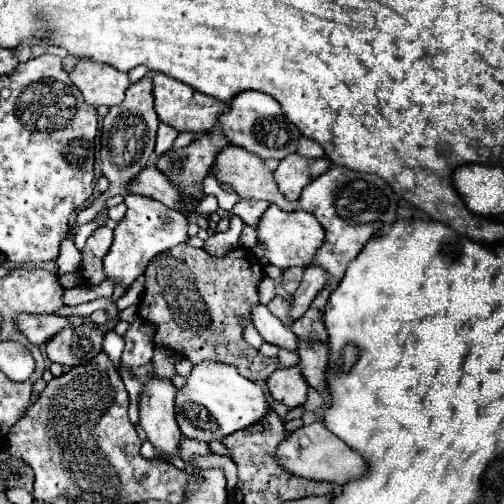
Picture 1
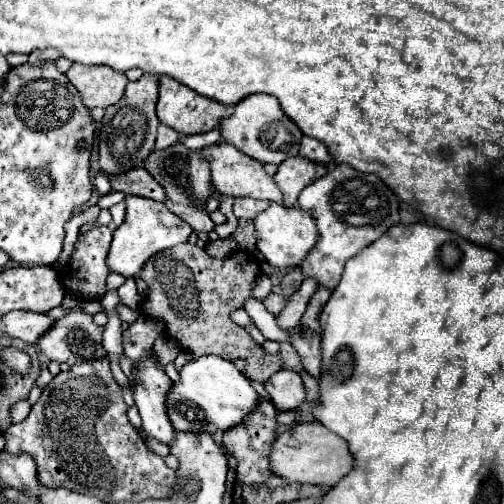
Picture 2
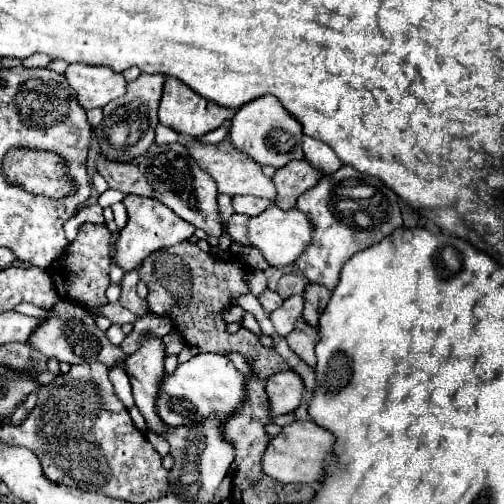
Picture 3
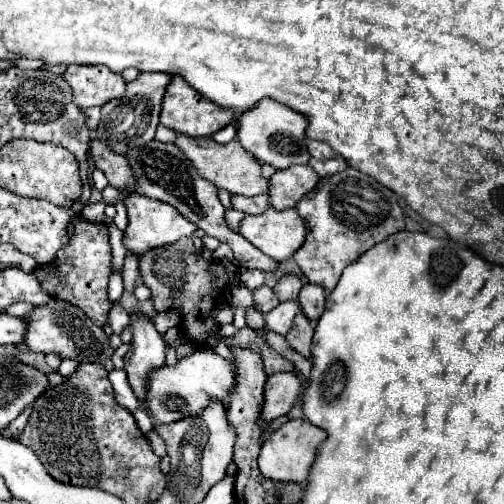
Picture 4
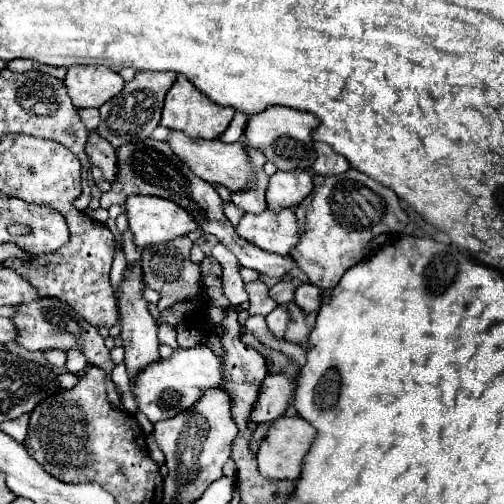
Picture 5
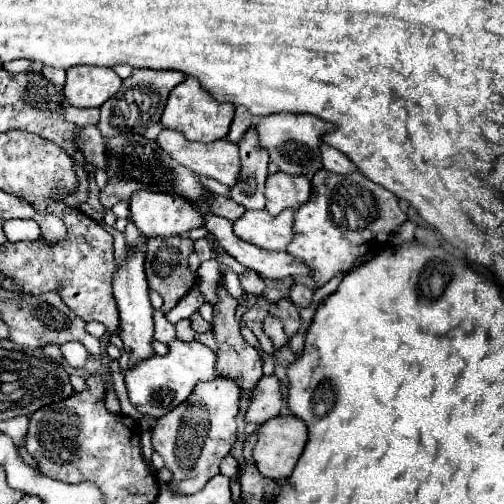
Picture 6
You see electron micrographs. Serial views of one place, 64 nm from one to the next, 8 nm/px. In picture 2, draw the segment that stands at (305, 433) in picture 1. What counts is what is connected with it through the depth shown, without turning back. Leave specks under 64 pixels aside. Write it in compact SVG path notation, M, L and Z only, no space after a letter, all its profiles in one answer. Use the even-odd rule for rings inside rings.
M310 422L310 424L296 424L290 432L284 432L276 438L270 454L270 468L284 480L334 486L348 472L352 472L354 468L352 458L354 456L350 454L346 442L340 436L324 428L320 422Z

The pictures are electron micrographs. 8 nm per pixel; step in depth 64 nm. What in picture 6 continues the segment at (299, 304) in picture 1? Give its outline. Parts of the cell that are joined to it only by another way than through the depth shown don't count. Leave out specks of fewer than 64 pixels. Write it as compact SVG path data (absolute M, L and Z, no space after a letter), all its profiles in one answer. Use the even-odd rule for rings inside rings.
M266 316L266 320L264 320L264 332L270 336L270 340L274 342L276 348L282 348L288 342L288 338L284 334L284 328L282 328L282 322L276 316Z

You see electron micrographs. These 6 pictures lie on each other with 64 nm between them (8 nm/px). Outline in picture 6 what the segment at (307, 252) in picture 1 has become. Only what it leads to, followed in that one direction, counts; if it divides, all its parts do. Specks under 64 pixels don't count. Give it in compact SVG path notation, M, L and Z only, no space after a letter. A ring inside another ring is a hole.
M246 210L244 216L234 222L234 232L236 232L238 238L242 238L244 242L250 242L258 248L284 252L294 238L294 212L282 210L278 216L272 216L266 210Z

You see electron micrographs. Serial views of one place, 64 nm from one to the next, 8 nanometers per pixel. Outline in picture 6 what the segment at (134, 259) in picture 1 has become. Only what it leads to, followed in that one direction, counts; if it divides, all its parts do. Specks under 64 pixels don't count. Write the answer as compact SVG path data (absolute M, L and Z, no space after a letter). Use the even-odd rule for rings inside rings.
M134 192L130 198L132 222L144 238L170 238L202 226L200 212L180 200L160 192Z

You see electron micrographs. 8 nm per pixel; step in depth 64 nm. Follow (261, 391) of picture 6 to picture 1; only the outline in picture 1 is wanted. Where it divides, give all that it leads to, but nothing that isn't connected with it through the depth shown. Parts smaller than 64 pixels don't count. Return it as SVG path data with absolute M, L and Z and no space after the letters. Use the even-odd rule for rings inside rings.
M290 366L290 368L278 368L268 380L266 380L270 394L276 402L296 408L306 402L308 396L308 382L304 380L300 366Z

